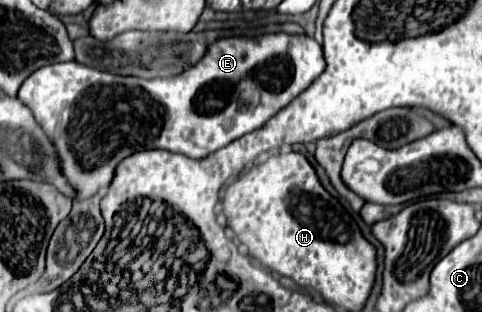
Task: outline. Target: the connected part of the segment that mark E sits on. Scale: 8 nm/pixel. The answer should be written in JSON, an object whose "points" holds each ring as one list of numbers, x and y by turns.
{"points":[[266,34,266,36,260,36,258,40,252,40,252,38,224,38,224,40,218,40,214,42,206,56,190,70,178,74,178,76,168,76,168,78,152,78,152,80,144,80,144,78,136,78,136,76,116,76,112,72,102,72,102,70,96,70,96,68,86,68,86,64,80,64,80,62,62,62,62,64,52,64,52,66,44,66,44,68,38,68,36,72,30,74,30,78,24,80,24,84,20,86,18,90,18,98,22,102,26,102,26,106,34,112,34,118,38,120,38,124,42,124,44,132,50,136,50,140,56,144,60,156,62,156,62,170,66,174,66,178,76,184,76,190,78,190,78,198,90,198,94,196,102,186,108,186,116,174,116,166,126,158,126,156,132,156,134,152,142,152,142,150,156,150,156,148,162,148,162,150,170,150,170,152,180,152,180,154,186,154,188,158,206,158,208,154,212,154,214,150,220,150,224,148,226,144,230,144,232,140,238,140,250,132,256,132,260,130,270,118,274,118,277,112,280,112,282,108,286,108,300,92,304,92,326,68,326,60,324,60,324,52,322,52,322,46,310,38,310,36,288,36,288,34]]}

